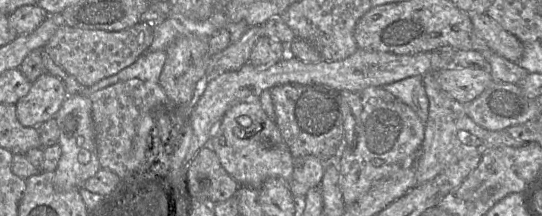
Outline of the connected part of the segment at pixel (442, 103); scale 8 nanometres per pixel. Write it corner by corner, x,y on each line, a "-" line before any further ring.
429,72
422,76
426,95
429,100
428,119
424,124
424,139
416,160
416,185
423,184
443,172
459,160
471,155
500,147
521,147
526,142
516,140
504,131
487,130
476,124
466,113
464,105
444,92
437,82
438,72

